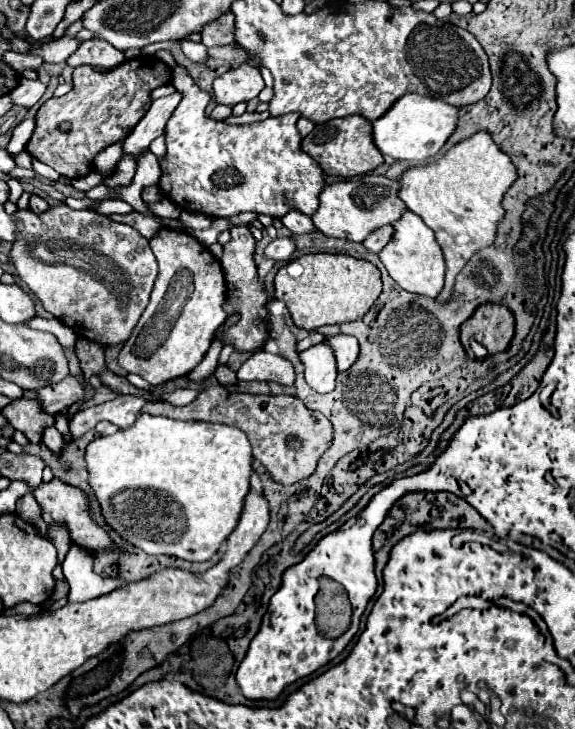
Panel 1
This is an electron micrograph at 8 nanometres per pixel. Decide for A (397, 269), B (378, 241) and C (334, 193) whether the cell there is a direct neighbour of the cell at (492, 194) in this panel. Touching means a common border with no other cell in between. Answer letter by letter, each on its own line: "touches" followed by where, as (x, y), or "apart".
A: touches (436, 242)
B: apart
C: touches (398, 195)

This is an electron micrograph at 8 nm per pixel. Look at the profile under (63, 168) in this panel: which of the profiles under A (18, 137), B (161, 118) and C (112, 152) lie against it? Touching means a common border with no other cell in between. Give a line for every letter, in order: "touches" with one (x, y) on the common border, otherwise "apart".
A: touches (31, 134)
B: touches (137, 121)
C: touches (102, 150)

